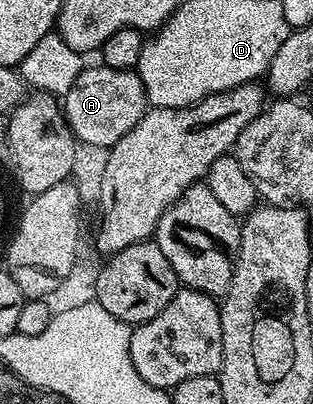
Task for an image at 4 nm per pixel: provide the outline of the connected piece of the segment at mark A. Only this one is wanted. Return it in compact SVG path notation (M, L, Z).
M102 64L88 65L77 76L77 84L62 99L63 114L76 139L87 146L109 148L125 136L149 109L146 90L135 70L118 70Z

